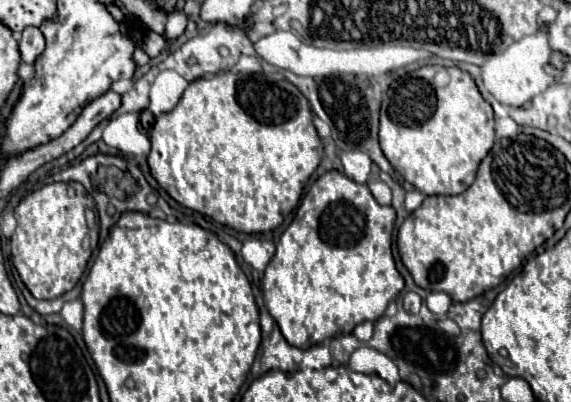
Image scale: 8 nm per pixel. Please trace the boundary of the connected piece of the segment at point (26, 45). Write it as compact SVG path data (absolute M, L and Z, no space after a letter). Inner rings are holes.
M32 26L32 28L24 28L22 32L22 40L20 40L20 54L22 54L22 60L26 64L34 64L36 58L44 52L44 36L42 32Z

